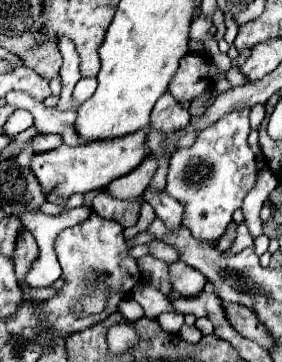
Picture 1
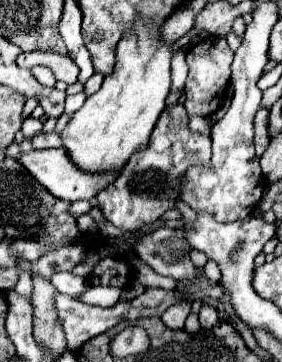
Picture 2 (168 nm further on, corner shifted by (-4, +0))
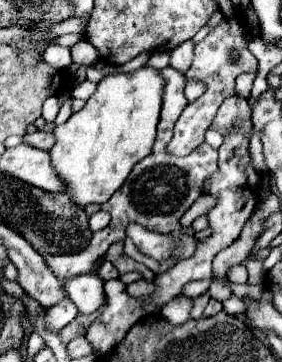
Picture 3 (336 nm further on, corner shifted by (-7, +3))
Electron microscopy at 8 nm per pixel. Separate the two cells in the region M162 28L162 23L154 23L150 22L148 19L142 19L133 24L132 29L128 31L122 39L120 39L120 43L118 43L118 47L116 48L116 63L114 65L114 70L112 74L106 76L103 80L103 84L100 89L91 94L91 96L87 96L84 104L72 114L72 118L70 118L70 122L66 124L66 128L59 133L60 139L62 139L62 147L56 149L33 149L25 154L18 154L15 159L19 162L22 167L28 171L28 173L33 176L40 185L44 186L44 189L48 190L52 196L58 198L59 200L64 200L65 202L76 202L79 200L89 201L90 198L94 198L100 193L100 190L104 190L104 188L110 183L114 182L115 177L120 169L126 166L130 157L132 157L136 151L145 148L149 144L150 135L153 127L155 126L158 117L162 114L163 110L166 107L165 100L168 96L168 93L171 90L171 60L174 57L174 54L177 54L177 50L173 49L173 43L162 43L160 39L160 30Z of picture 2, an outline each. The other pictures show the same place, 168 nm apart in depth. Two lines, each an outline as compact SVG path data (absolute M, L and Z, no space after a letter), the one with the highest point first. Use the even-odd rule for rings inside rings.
M148 19L139 20L133 24L132 29L130 29L130 31L120 39L120 43L118 43L118 47L116 48L116 63L112 74L109 74L104 78L103 84L97 92L86 97L81 108L72 114L72 118L70 118L70 122L66 124L66 128L59 133L63 143L62 147L64 151L66 151L66 154L68 154L70 161L77 166L77 169L89 173L118 173L120 169L126 166L129 158L132 157L136 151L145 148L149 144L152 129L155 126L158 117L160 117L160 114L162 114L166 107L165 100L171 90L171 60L172 57L174 57L174 54L177 54L177 50L172 47L173 43L162 43L160 39L161 28L162 23L150 22Z
M63 147L56 149L33 149L25 154L20 153L15 157L22 167L33 176L44 189L52 196L65 202L76 202L79 200L89 201L100 193L100 190L114 182L117 173L89 173L77 169L77 166L68 158Z

